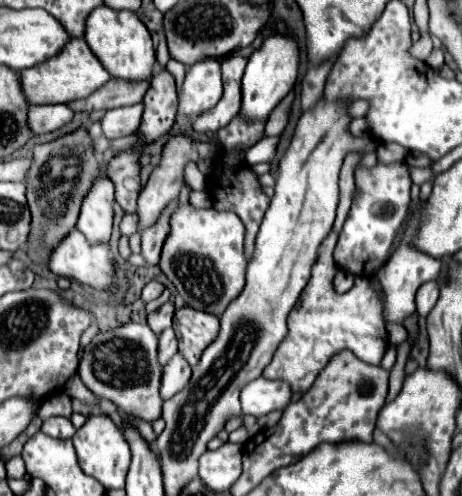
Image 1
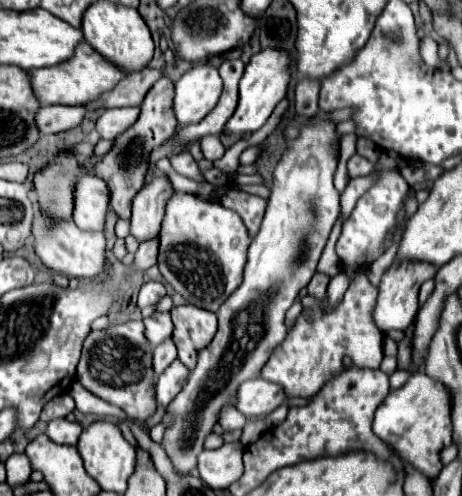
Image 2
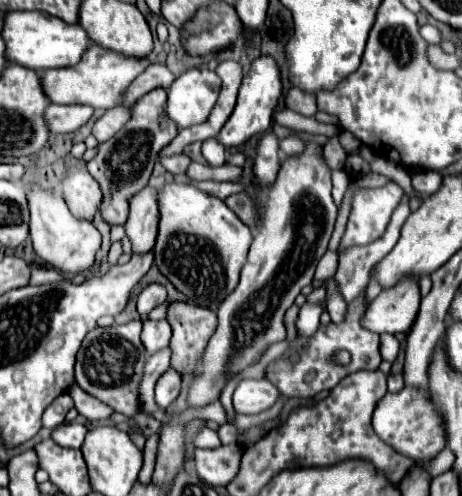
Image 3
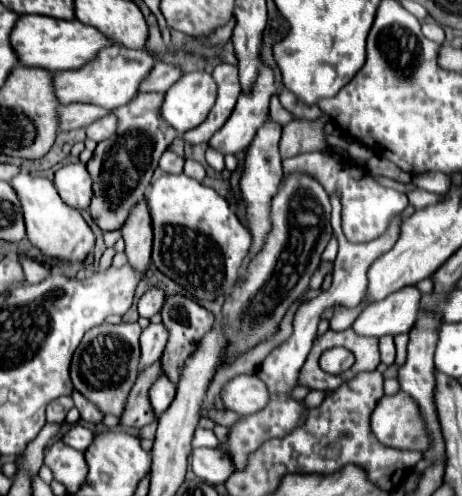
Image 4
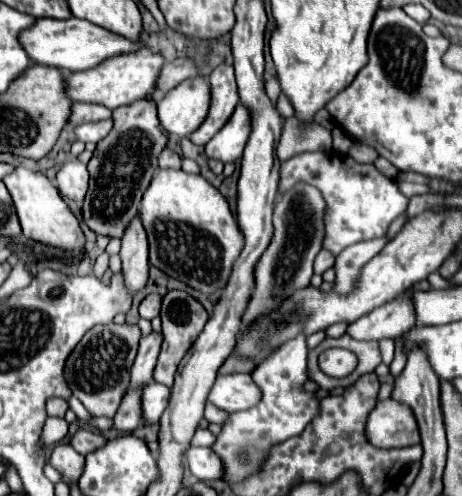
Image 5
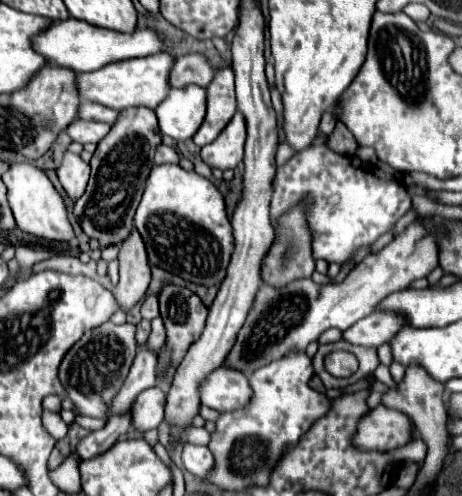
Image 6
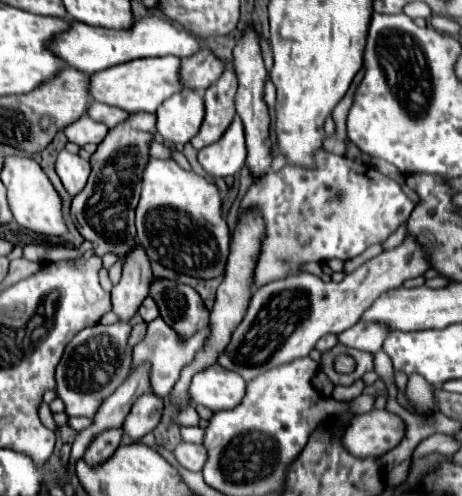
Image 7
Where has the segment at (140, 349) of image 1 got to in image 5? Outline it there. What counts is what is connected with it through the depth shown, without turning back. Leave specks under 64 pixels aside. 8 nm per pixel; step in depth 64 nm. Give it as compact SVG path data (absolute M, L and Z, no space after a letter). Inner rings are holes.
M106 324L90 328L90 332L78 342L72 354L66 360L64 376L66 382L76 398L90 410L94 416L108 416L112 418L128 390L130 370L138 352L140 340L138 324Z

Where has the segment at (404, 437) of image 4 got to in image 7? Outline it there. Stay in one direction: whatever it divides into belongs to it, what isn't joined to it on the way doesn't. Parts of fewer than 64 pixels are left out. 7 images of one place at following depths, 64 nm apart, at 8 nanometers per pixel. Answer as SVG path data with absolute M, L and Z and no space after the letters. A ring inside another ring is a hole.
M370 410L356 414L342 442L346 450L358 458L384 456L404 438L404 420L388 410Z

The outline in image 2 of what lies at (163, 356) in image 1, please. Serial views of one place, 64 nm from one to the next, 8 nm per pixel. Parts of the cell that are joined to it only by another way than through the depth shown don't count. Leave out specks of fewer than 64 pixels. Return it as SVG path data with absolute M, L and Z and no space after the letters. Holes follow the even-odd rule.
M172 338L164 340L164 344L158 344L154 348L154 374L162 374L168 364L176 360L176 346L172 344Z

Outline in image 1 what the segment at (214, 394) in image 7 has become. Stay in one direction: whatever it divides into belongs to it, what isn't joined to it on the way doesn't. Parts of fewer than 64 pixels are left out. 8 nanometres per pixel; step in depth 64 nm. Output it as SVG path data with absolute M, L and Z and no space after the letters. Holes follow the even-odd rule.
M256 378L242 390L242 410L250 416L264 416L272 410L284 410L290 404L292 388L284 380Z

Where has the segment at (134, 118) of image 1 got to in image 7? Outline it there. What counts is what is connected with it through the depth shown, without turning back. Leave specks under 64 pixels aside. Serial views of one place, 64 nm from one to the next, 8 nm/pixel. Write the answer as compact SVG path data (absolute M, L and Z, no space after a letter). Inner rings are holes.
M82 116L80 120L76 120L74 124L66 126L64 128L64 134L68 136L70 142L78 144L78 146L84 146L88 142L94 142L94 144L100 144L104 140L104 136L108 134L108 126L100 124L100 122L94 122L92 118L88 116Z

